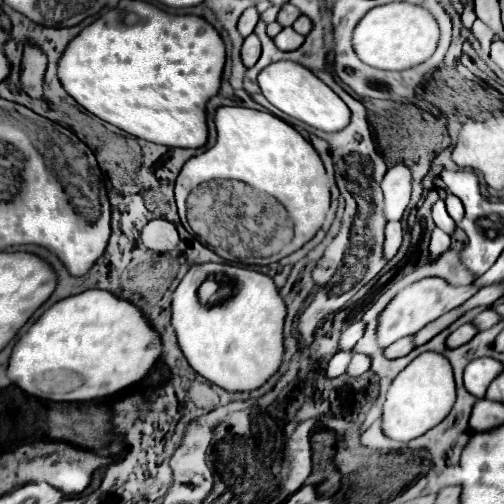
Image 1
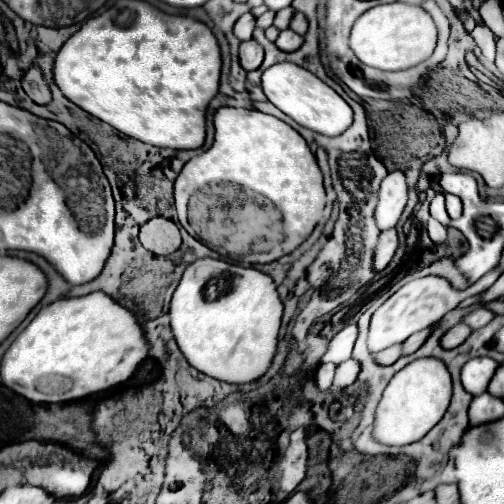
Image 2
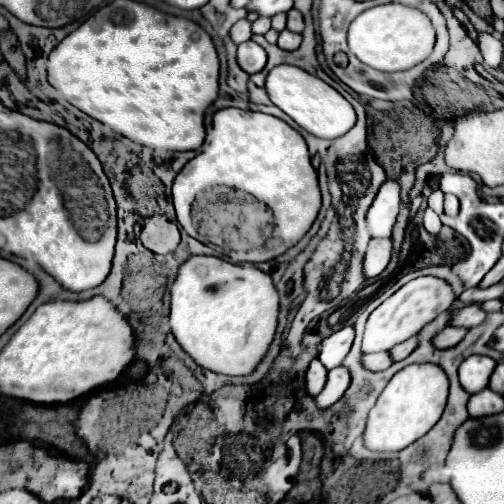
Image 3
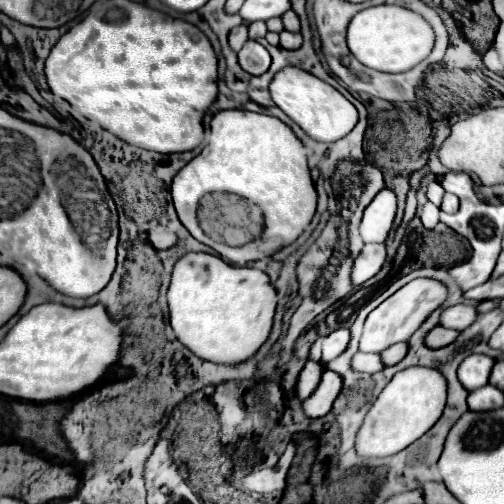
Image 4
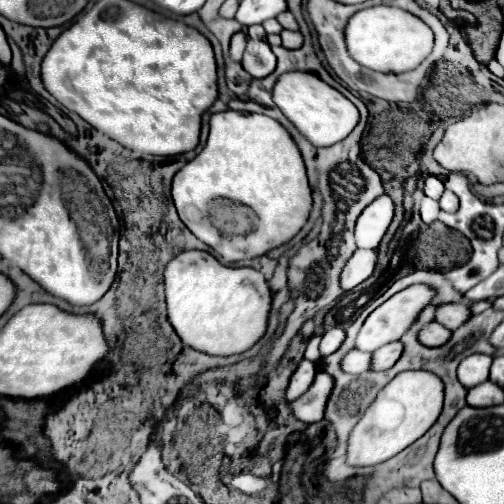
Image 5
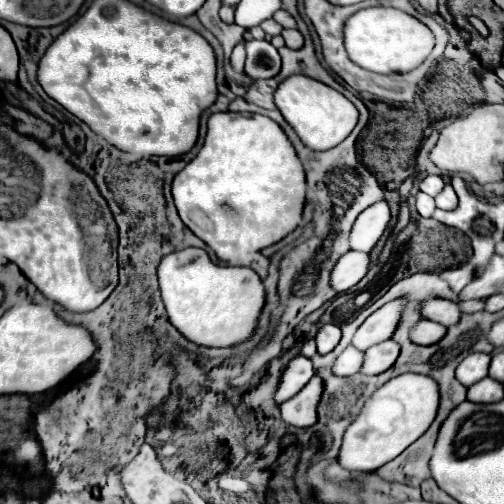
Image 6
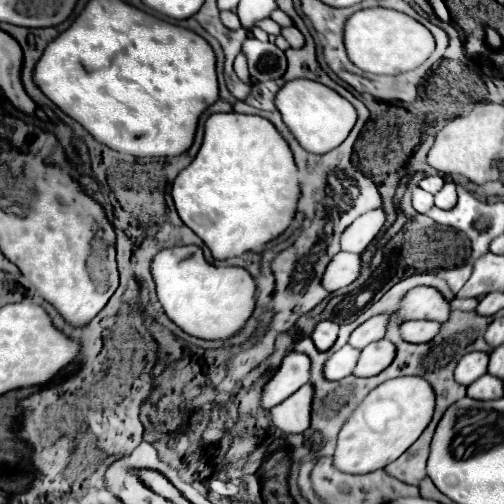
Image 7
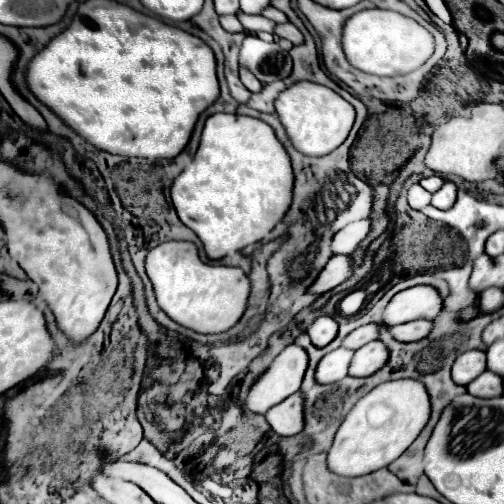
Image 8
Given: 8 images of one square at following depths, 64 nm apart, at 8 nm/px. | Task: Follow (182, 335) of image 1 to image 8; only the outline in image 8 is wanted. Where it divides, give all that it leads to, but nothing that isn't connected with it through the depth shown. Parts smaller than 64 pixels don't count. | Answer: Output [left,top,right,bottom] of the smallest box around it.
[146,240,250,334]

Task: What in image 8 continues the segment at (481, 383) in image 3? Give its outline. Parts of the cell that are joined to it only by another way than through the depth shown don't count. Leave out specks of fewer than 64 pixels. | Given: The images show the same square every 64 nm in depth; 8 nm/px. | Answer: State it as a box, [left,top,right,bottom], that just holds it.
[452,350,486,386]

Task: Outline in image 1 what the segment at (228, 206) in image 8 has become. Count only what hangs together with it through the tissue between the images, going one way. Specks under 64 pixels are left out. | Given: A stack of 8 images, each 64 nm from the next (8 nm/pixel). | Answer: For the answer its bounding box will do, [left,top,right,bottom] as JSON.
[176,106,330,264]

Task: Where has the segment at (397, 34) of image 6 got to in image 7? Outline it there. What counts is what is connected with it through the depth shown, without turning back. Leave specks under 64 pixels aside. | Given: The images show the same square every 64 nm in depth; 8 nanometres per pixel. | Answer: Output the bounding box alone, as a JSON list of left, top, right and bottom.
[344,8,434,74]

